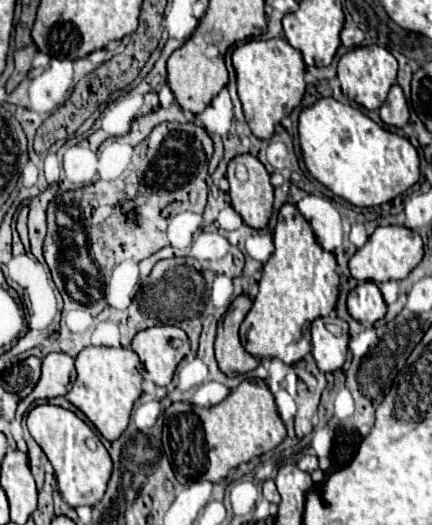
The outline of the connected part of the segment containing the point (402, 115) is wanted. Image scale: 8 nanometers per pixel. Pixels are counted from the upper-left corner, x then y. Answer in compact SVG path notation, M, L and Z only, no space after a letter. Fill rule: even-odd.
M393 85L385 103L379 109L381 119L385 125L391 127L403 127L405 123L409 123L409 107L403 95L403 89L399 85Z

